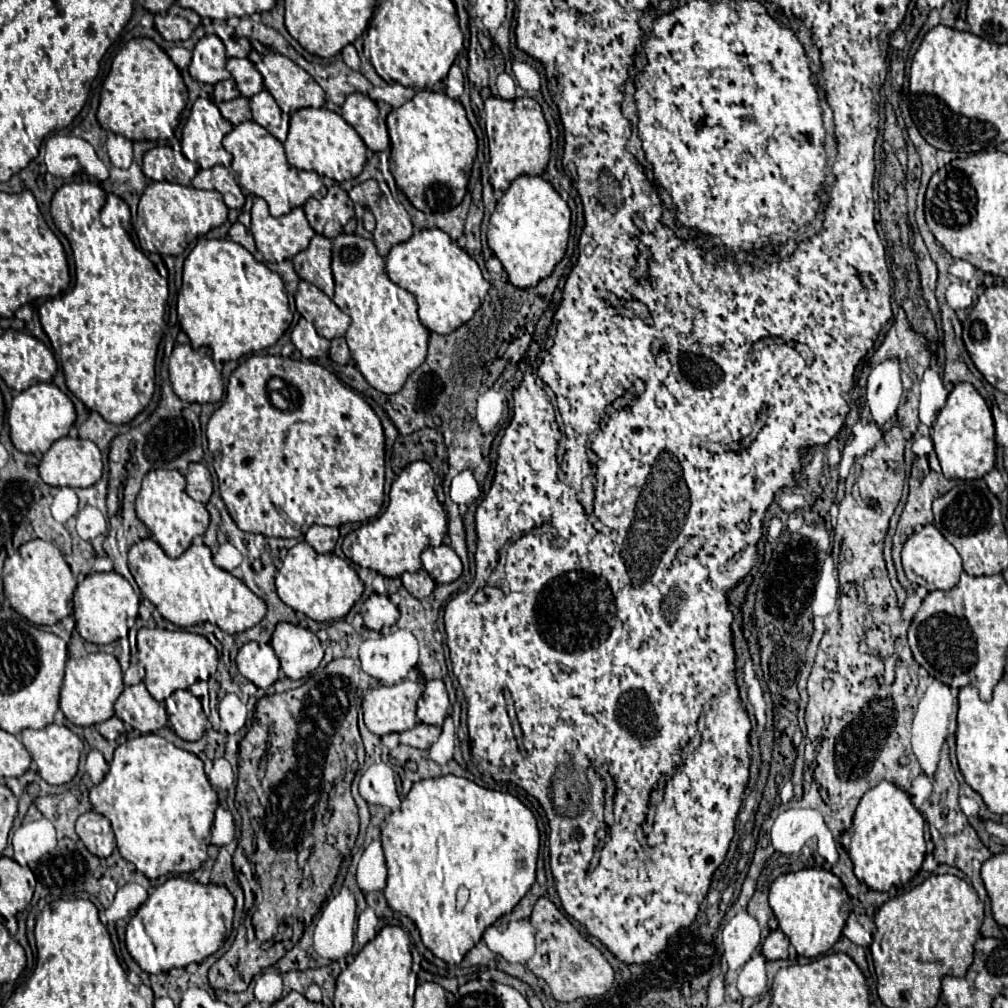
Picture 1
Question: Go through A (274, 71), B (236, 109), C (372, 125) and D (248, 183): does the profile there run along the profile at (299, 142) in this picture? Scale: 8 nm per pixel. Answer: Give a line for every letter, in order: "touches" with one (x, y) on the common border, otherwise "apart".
A: touches (307, 107)
B: apart
C: touches (356, 131)
D: touches (297, 167)

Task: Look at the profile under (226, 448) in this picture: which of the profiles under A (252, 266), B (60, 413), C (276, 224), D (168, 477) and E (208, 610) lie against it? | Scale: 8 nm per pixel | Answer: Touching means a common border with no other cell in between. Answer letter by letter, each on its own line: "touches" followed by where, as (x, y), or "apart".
A: touches (251, 353)
B: apart
C: apart
D: apart
E: apart

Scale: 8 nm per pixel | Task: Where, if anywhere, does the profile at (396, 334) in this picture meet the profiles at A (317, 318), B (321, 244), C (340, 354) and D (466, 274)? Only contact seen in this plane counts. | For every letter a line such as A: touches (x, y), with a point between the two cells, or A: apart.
A: touches (344, 313)
B: touches (331, 269)
C: touches (348, 348)
D: touches (408, 291)

